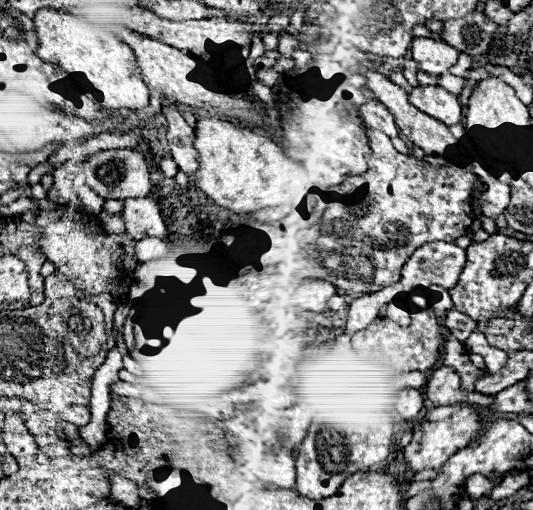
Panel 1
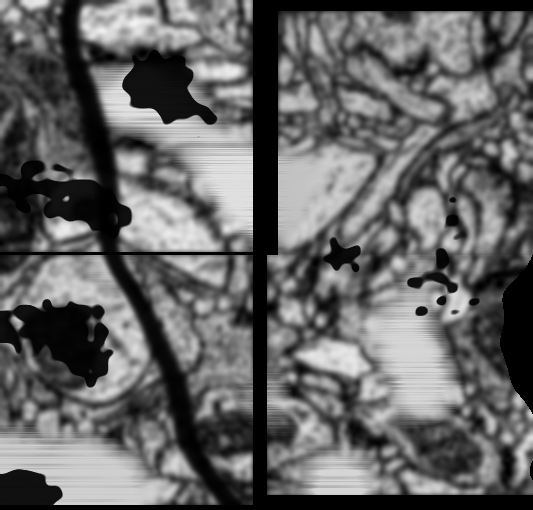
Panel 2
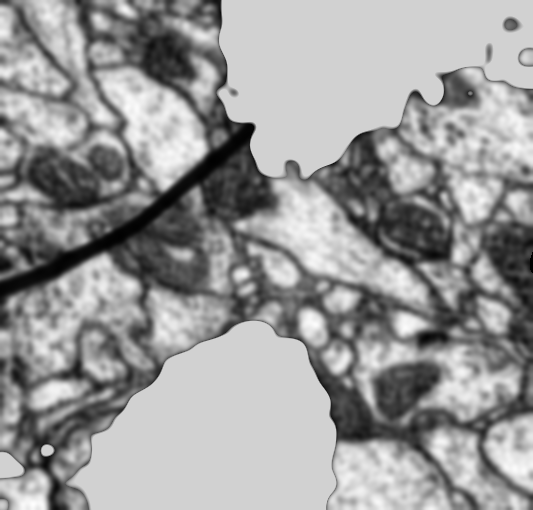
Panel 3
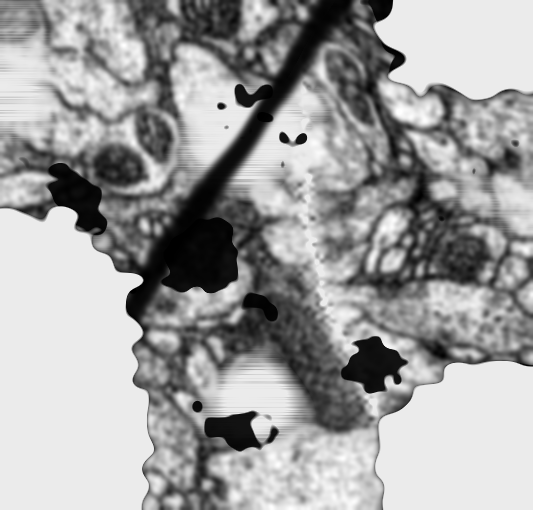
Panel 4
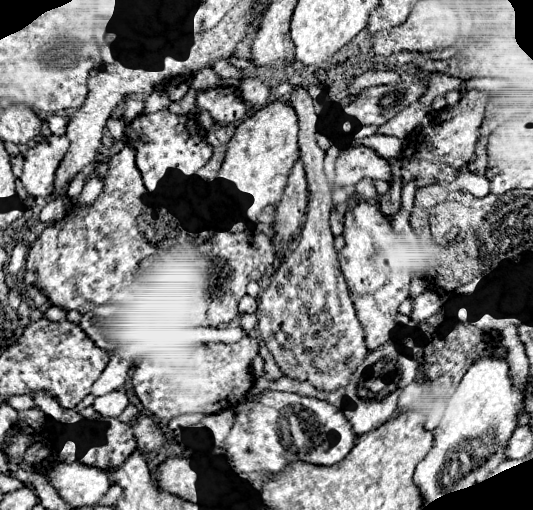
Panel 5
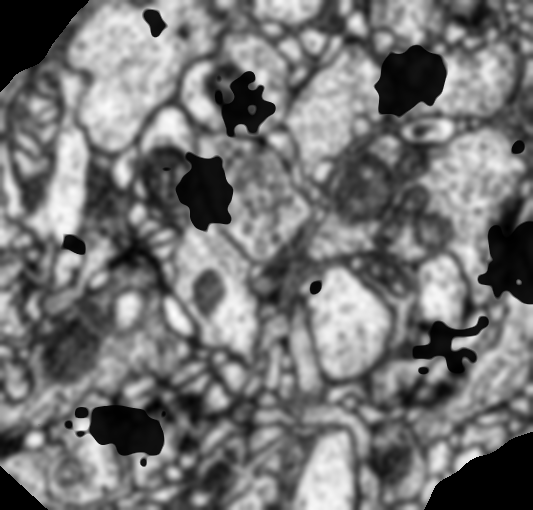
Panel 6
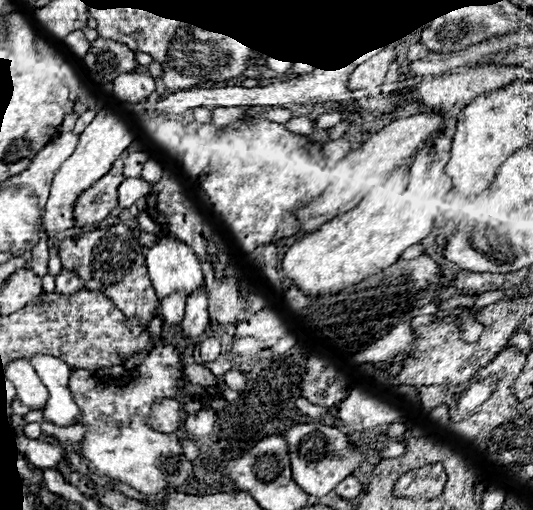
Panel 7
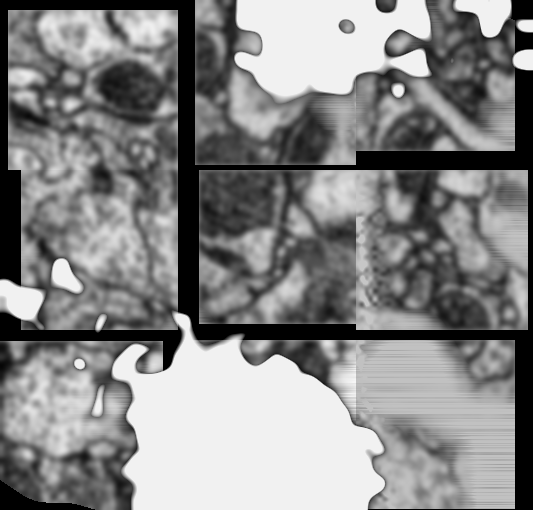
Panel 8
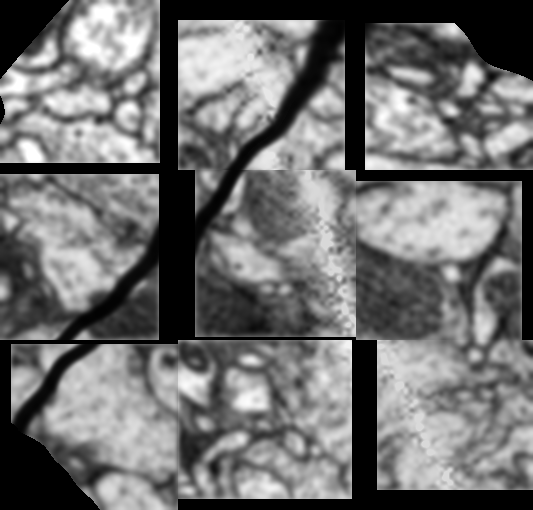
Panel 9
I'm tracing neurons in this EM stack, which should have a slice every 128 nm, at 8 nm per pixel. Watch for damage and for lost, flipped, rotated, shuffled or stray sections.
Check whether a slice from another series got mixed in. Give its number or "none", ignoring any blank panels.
2

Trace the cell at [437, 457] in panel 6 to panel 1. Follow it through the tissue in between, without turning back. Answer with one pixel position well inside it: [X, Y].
[175, 10]

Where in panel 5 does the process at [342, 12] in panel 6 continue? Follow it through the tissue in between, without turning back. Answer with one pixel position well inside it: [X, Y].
[116, 492]

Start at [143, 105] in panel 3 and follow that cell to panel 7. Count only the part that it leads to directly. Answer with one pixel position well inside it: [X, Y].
[367, 239]

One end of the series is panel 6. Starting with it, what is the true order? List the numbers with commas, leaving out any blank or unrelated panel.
6, 5, 1, 7, 9, 4, 8, 3

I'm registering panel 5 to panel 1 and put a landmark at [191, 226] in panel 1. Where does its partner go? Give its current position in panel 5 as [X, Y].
[320, 175]

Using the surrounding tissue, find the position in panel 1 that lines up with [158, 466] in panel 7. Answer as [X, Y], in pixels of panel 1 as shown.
[431, 439]

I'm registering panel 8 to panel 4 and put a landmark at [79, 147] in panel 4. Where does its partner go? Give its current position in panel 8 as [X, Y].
[94, 62]

